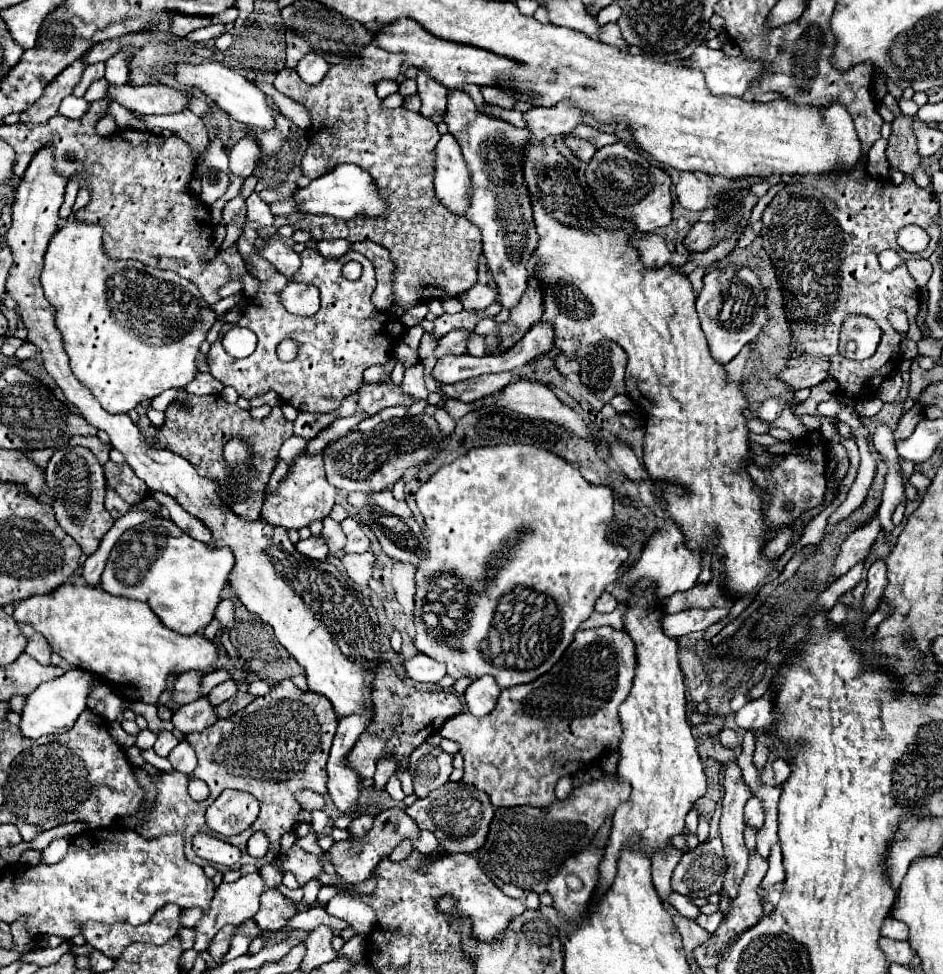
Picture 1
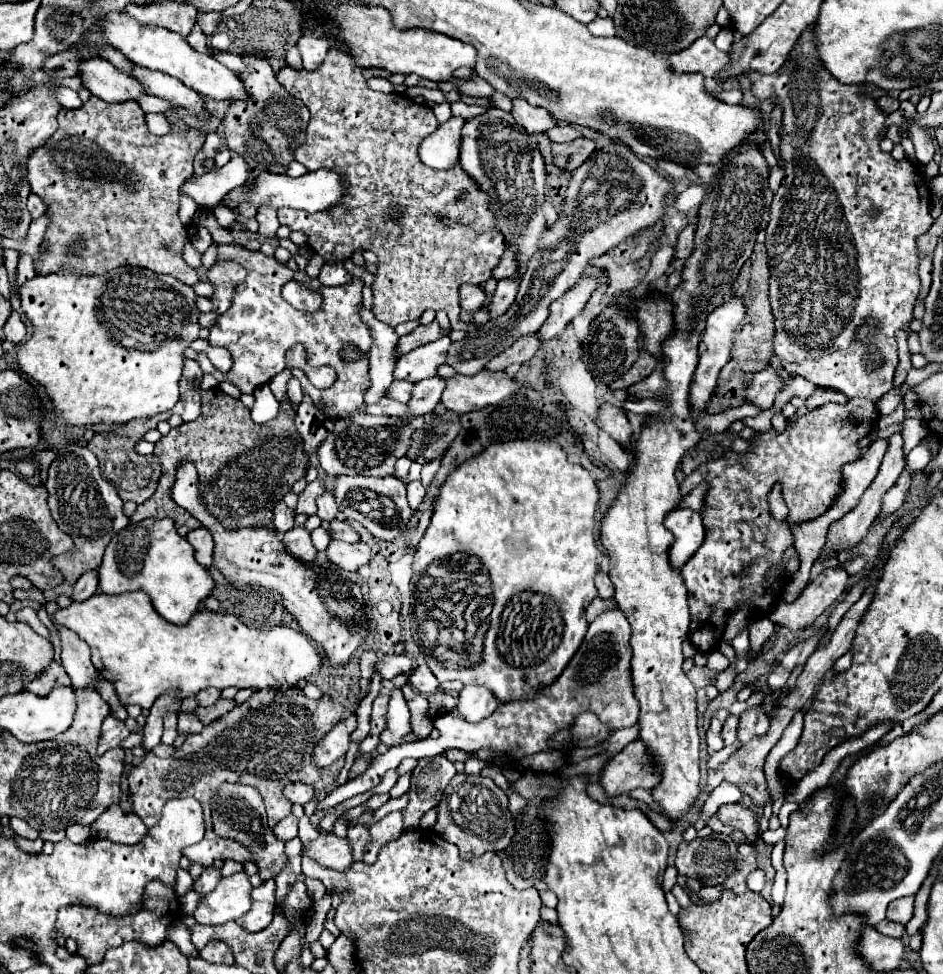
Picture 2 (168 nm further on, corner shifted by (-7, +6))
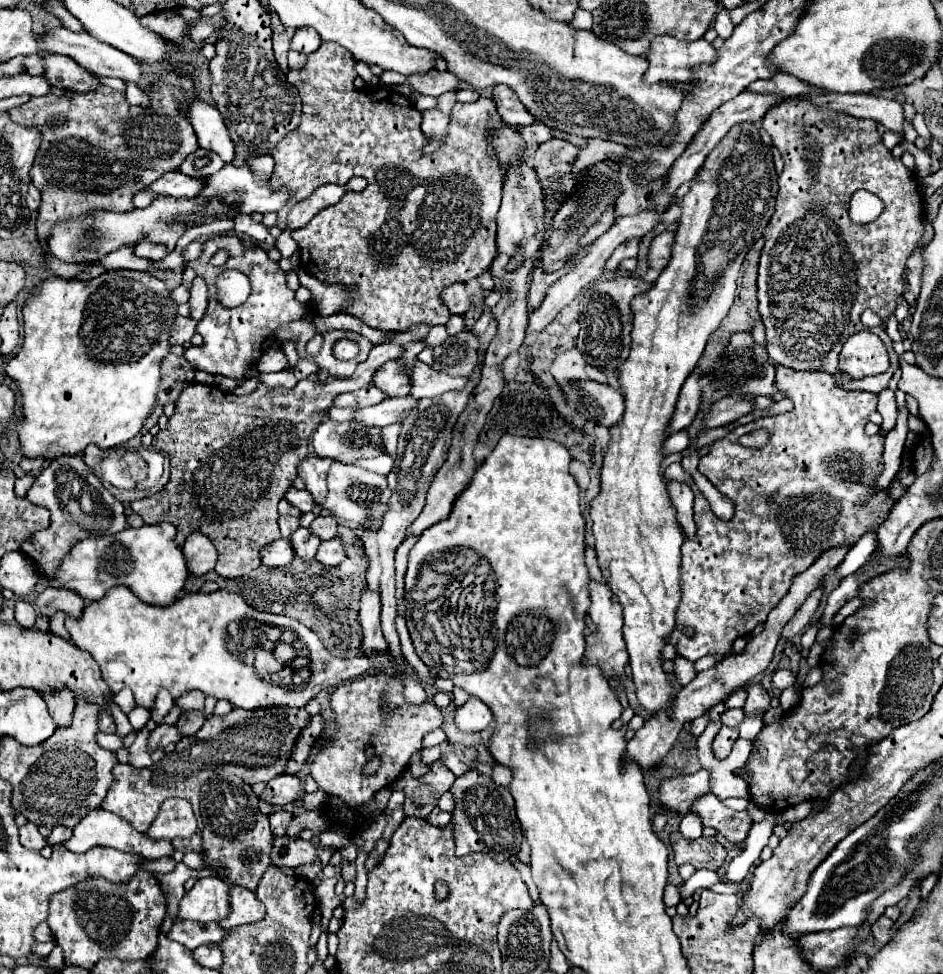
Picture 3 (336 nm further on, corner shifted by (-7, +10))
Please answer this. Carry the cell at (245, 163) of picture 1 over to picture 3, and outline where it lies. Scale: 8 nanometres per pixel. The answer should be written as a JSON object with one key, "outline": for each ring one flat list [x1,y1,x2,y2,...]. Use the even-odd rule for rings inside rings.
{"outline":[[172,171,166,173,164,177,160,177,158,181,154,181,150,185,150,193,156,195,172,195,172,197,196,197,202,191,202,185,206,181,204,179,194,179,194,177,186,177,184,173]]}

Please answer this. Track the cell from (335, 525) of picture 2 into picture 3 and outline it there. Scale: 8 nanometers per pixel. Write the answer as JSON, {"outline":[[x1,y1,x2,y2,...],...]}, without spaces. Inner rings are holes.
{"outline":[[316,517,310,525,310,529,314,531,314,535,318,535,320,539,334,539,338,537,338,523,334,517]]}

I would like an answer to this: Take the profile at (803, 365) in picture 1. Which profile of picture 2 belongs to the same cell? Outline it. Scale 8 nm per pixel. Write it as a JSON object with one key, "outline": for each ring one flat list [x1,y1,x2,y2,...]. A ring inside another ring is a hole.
{"outline":[[766,367,754,373,754,379,746,387,746,401,756,405,760,411,772,407,776,391,782,387,782,377,778,375,776,367]]}

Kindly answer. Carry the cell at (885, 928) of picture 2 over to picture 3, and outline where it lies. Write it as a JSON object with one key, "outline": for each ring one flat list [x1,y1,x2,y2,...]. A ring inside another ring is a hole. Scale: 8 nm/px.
{"outline":[[878,917,878,921,872,925,872,935,880,945,886,945,886,941,890,941,890,929,894,927,894,921,888,917]]}

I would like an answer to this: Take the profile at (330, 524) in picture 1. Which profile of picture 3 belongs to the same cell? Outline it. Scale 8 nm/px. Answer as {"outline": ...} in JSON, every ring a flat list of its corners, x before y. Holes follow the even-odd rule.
{"outline":[[308,457,298,465,298,475,304,479,306,489,312,493,318,505,322,505,322,501,326,499,326,473,330,465,332,465,330,459,320,457]]}

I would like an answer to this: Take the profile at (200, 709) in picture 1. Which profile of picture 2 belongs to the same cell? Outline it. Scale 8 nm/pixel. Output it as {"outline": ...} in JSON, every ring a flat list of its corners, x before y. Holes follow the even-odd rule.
{"outline":[[194,713,178,715,178,733,182,733,182,735,192,735,192,733,202,731,202,727,204,727,204,725,198,721,198,717,194,717]]}

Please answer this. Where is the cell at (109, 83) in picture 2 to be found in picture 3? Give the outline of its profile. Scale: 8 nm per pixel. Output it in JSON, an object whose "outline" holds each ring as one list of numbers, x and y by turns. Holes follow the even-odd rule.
{"outline":[[46,55,44,57,44,77,54,87,64,87,76,93,88,93,100,87,100,81,88,69,82,69,76,61,70,61,66,55]]}

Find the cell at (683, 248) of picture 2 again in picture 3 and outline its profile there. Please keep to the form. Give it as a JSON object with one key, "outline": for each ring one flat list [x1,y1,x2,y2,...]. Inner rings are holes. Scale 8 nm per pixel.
{"outline":[[664,231,662,235,654,237,654,241,652,241,652,245,650,245,650,253,648,253,650,267,664,269,664,267,670,263,672,245,674,245,674,233,672,233,672,231]]}

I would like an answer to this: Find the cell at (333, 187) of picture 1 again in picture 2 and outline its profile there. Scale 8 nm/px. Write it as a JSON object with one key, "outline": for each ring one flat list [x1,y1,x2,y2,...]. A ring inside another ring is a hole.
{"outline":[[326,169,322,171,312,171,312,173,306,173,298,179,292,179,288,175,278,175,278,173,260,173,258,177,250,177,244,185,240,185,238,189,232,189,222,205,224,207,230,207,230,201,234,205,238,205,240,201,248,201,250,205,254,205,256,209,262,207,262,205,270,205,274,209,280,209,280,207,290,207,290,209,304,209,308,213,316,213,316,211,324,211,324,209,330,209,334,207,340,199,342,199,342,193,346,189,346,181,342,175,336,175,336,173,328,173]]}

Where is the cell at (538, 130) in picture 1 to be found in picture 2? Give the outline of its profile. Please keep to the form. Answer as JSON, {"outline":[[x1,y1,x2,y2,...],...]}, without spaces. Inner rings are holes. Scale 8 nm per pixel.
{"outline":[[516,97,512,99,512,111,510,115,514,117,514,121,526,129,526,133,530,135,540,135,544,133,546,129,558,125,554,121,554,117,550,117,550,113,546,113,546,109,538,109,538,107,532,107,528,105,522,97]]}

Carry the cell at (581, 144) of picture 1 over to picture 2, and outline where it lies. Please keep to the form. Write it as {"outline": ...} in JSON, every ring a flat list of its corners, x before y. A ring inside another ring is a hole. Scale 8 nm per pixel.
{"outline":[[576,139,570,143,554,143,552,145,554,165,562,171,574,171,578,165,582,165,588,159,588,153,594,149,592,143,588,145,586,143,588,143,586,139]]}

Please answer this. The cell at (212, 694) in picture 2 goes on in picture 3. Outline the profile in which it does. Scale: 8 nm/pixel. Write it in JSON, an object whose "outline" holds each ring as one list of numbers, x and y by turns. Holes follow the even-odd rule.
{"outline":[[188,691,184,697,180,697,176,701,176,705,182,707,182,711,198,711,198,709,204,709,204,699,206,695,202,691]]}

